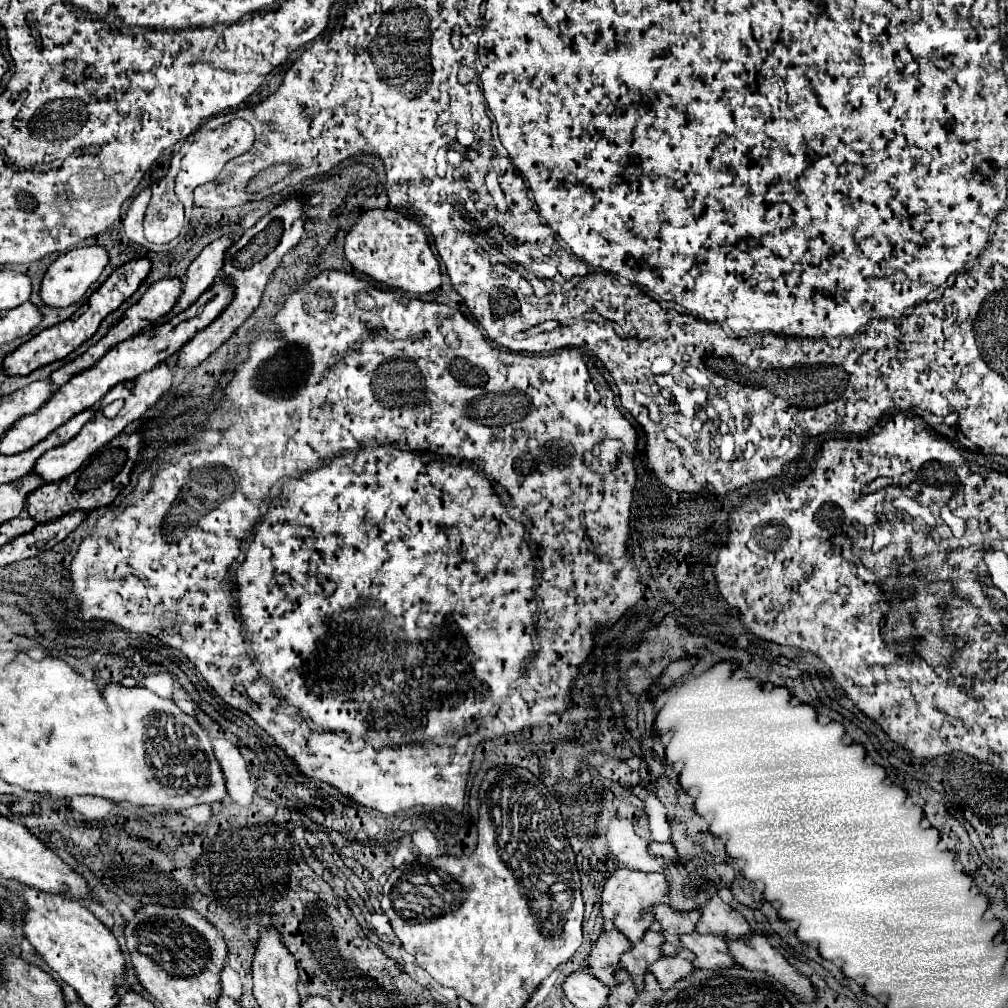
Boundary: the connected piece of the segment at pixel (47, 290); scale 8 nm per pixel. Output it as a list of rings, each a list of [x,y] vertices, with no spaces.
[[[88,246],[88,248],[76,248],[66,254],[62,254],[58,260],[50,264],[50,268],[44,274],[42,288],[40,288],[40,298],[46,306],[50,308],[66,308],[74,302],[78,302],[84,292],[98,280],[102,274],[104,266],[108,264],[108,254],[100,246]]]

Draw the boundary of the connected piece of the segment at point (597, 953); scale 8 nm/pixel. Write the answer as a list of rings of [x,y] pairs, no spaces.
[[[618,930],[614,932],[602,932],[598,942],[592,946],[590,958],[588,958],[588,970],[594,972],[594,976],[604,982],[614,986],[616,984],[616,968],[620,968],[620,956],[624,952],[632,950],[632,942],[624,938]]]

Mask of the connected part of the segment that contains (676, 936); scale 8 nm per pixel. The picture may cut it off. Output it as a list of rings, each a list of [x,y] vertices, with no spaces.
[[[658,904],[654,908],[654,916],[666,936],[666,942],[662,944],[662,952],[664,956],[674,956],[682,946],[680,934],[692,934],[696,930],[696,922],[700,920],[700,910],[676,912],[666,904]]]

